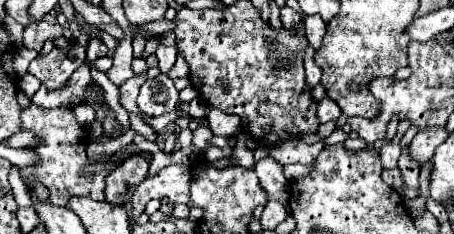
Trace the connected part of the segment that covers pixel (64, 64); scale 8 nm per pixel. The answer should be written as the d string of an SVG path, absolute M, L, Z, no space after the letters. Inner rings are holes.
M74 46L74 56L68 56L60 50L52 50L48 56L38 56L30 62L28 72L34 74L36 78L42 80L42 84L50 90L56 92L66 84L66 80L72 76L72 72L84 64L86 50L80 46Z

